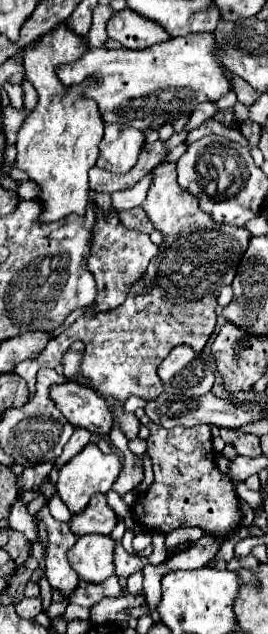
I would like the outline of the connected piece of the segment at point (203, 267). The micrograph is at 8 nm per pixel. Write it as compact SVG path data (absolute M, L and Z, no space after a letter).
M166 161L154 169L154 179L152 179L152 185L150 185L150 191L148 191L148 197L146 197L142 209L148 213L154 227L158 231L162 231L164 249L160 251L158 257L154 257L150 261L142 279L130 289L130 295L128 295L124 305L120 305L118 309L114 309L110 313L76 319L62 335L58 335L50 345L46 345L46 349L36 359L26 359L26 361L18 363L16 373L22 379L26 379L30 391L34 391L34 377L36 377L38 369L42 369L42 367L54 369L56 365L60 365L60 359L62 359L66 347L70 347L74 341L84 341L86 355L82 361L82 375L86 379L90 379L90 385L98 393L112 395L122 403L132 395L142 397L142 399L156 399L164 391L162 381L156 375L156 369L158 369L160 361L172 351L172 347L186 343L194 351L200 353L204 349L206 341L210 339L210 335L214 333L216 295L220 293L220 289L224 285L232 283L236 269L238 269L240 255L244 253L244 249L250 243L250 237L252 237L250 231L244 227L216 223L206 211L202 211L198 205L198 199L178 185L176 163L170 163L170 161Z

